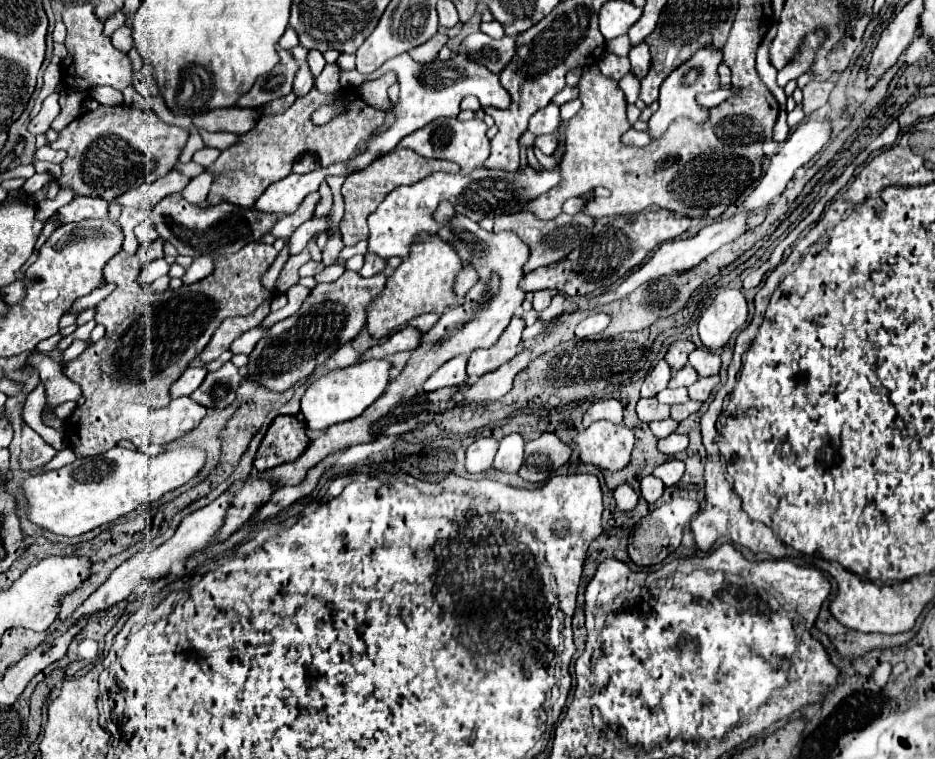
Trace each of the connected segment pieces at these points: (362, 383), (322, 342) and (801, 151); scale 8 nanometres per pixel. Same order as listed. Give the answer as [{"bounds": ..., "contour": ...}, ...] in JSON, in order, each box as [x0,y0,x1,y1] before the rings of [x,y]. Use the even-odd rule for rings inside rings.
[{"bounds":[301,359,391,429],"contour":[[[369,359],[359,361],[355,365],[329,371],[321,379],[313,381],[303,399],[301,399],[301,413],[309,429],[327,429],[335,423],[343,423],[349,419],[359,417],[387,387],[391,373],[391,363],[387,359]]]},{"bounds":[247,271,387,393],"contour":[[[345,271],[333,283],[319,283],[315,289],[311,289],[309,297],[295,315],[275,323],[255,345],[249,355],[247,379],[253,379],[263,387],[281,393],[295,385],[299,379],[309,377],[315,367],[331,357],[331,353],[357,337],[367,319],[367,307],[381,295],[385,283],[387,277],[383,273],[365,279],[355,271]]]},{"bounds":[743,117,831,209],"contour":[[[825,117],[825,119],[809,119],[809,121],[801,123],[797,129],[793,129],[793,133],[789,135],[789,139],[781,143],[779,153],[775,153],[775,155],[771,157],[769,169],[767,169],[765,175],[759,179],[755,191],[753,191],[753,193],[747,197],[747,201],[743,203],[743,209],[757,209],[757,207],[767,205],[767,203],[771,203],[773,199],[777,199],[777,197],[785,191],[787,183],[793,179],[795,171],[797,171],[799,167],[807,165],[829,141],[831,141],[831,119],[829,119],[829,117]]]}]

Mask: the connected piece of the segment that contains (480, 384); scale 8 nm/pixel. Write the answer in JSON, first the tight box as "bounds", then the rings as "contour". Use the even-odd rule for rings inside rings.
{"bounds":[463,349,533,403],"contour":[[[523,349],[511,361],[503,363],[499,369],[495,369],[493,373],[487,373],[475,385],[471,385],[467,389],[467,395],[465,395],[463,401],[467,401],[467,403],[481,403],[481,401],[501,399],[511,389],[511,383],[513,383],[515,375],[521,373],[523,369],[527,369],[527,365],[531,361],[533,361],[531,349]]]}

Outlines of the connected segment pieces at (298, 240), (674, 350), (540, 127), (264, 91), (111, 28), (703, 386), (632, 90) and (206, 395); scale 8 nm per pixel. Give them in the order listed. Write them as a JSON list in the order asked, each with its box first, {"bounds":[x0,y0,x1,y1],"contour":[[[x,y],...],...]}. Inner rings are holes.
[{"bounds":[289,219,327,255],"contour":[[[311,219],[307,223],[303,223],[289,239],[289,255],[297,255],[305,249],[307,241],[311,239],[311,235],[315,235],[317,231],[325,231],[327,229],[327,219]]]},{"bounds":[665,341,695,371],"contour":[[[675,341],[669,345],[669,349],[665,353],[665,361],[669,363],[669,367],[673,371],[679,371],[681,367],[687,365],[687,355],[693,349],[695,349],[695,345],[691,341]]]},{"bounds":[528,103,560,136],"contour":[[[550,103],[537,111],[529,120],[528,132],[534,136],[549,134],[555,131],[560,123],[560,108]]]},{"bounds":[237,49,297,109],"contour":[[[279,49],[279,57],[281,61],[267,75],[257,77],[253,87],[245,95],[241,95],[241,99],[237,101],[237,107],[257,109],[273,99],[279,99],[291,93],[291,83],[297,71],[297,63],[289,51]]]},{"bounds":[103,11,125,37],"contour":[[[117,11],[109,21],[105,21],[105,29],[103,29],[103,35],[105,37],[111,37],[119,27],[123,27],[125,25],[125,15],[123,15],[123,11]]]},{"bounds":[689,375,719,401],"contour":[[[713,375],[713,377],[699,377],[693,387],[689,387],[689,397],[691,399],[697,399],[697,401],[705,401],[711,391],[717,387],[719,383],[719,375]]]},{"bounds":[619,72,640,104],"contour":[[[632,72],[627,73],[619,82],[629,104],[634,104],[639,97],[640,79]]]},{"bounds":[191,361,245,409],"contour":[[[227,361],[219,371],[207,373],[205,381],[201,383],[201,389],[191,393],[191,399],[199,401],[207,409],[225,409],[235,401],[235,391],[239,389],[245,375]]]}]

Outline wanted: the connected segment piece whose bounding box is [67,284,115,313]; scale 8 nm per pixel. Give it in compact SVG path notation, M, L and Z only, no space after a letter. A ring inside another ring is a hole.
M106 284L102 288L97 288L89 295L77 299L67 313L77 313L87 308L93 308L97 306L103 299L112 293L115 289L115 285Z

